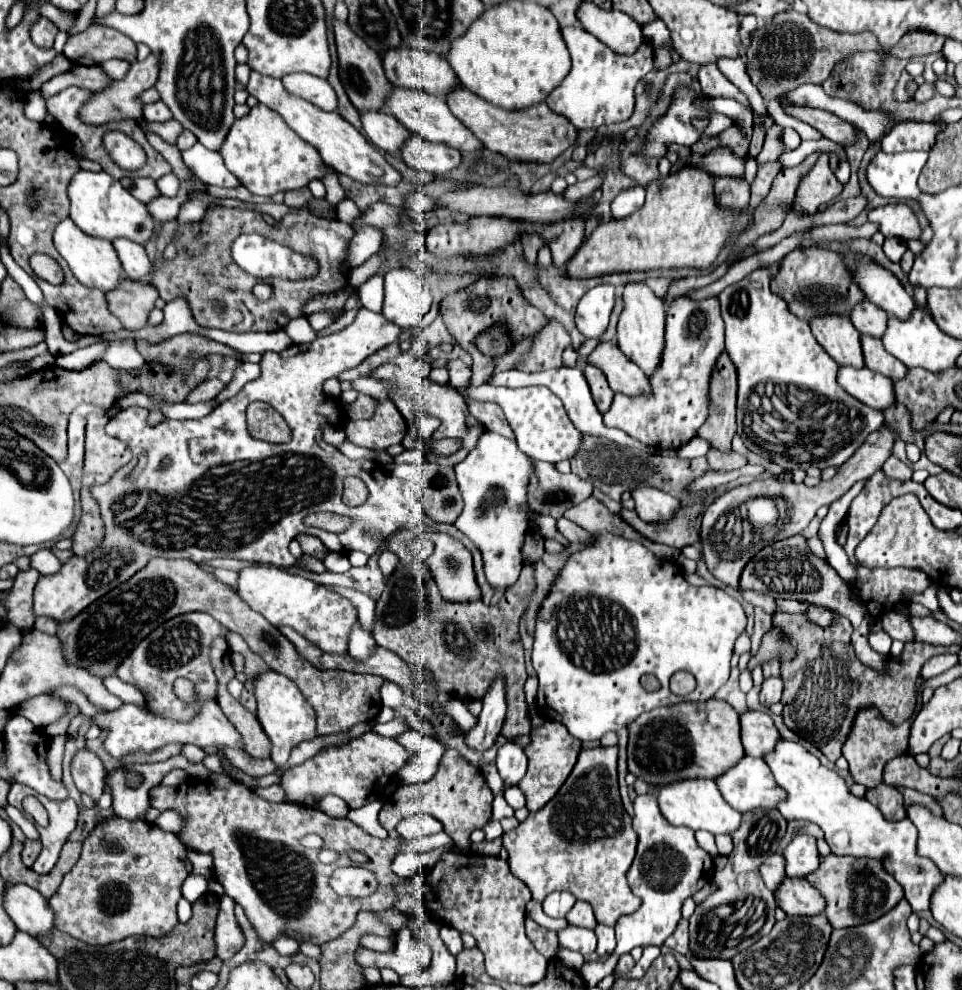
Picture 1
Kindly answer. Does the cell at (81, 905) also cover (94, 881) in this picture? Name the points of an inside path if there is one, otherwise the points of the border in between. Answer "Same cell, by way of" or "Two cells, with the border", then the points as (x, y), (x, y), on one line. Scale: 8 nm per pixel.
Same cell, by way of (89, 893)

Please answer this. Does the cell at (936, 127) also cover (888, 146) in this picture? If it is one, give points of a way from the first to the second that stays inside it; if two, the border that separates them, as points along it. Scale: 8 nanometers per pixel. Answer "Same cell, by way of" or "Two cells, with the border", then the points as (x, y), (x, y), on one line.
Same cell, by way of (905, 132)

